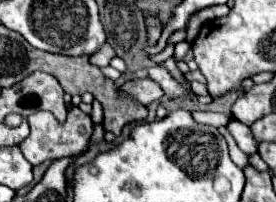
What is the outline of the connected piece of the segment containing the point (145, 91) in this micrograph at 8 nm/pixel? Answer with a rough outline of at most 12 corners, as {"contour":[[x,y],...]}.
{"contour":[[130,80],[120,88],[148,106],[162,98],[162,88],[152,80]]}

